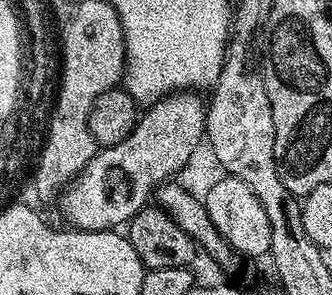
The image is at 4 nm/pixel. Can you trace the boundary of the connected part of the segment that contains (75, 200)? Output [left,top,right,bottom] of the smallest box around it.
[58,90,208,231]

